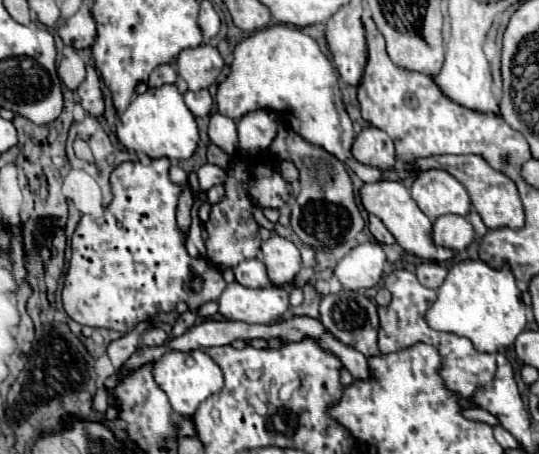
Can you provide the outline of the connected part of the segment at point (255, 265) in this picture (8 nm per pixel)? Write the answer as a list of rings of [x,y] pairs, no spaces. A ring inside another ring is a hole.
[[[258,258],[244,260],[234,268],[236,282],[246,284],[248,288],[268,288],[270,280],[266,276],[266,266]]]

